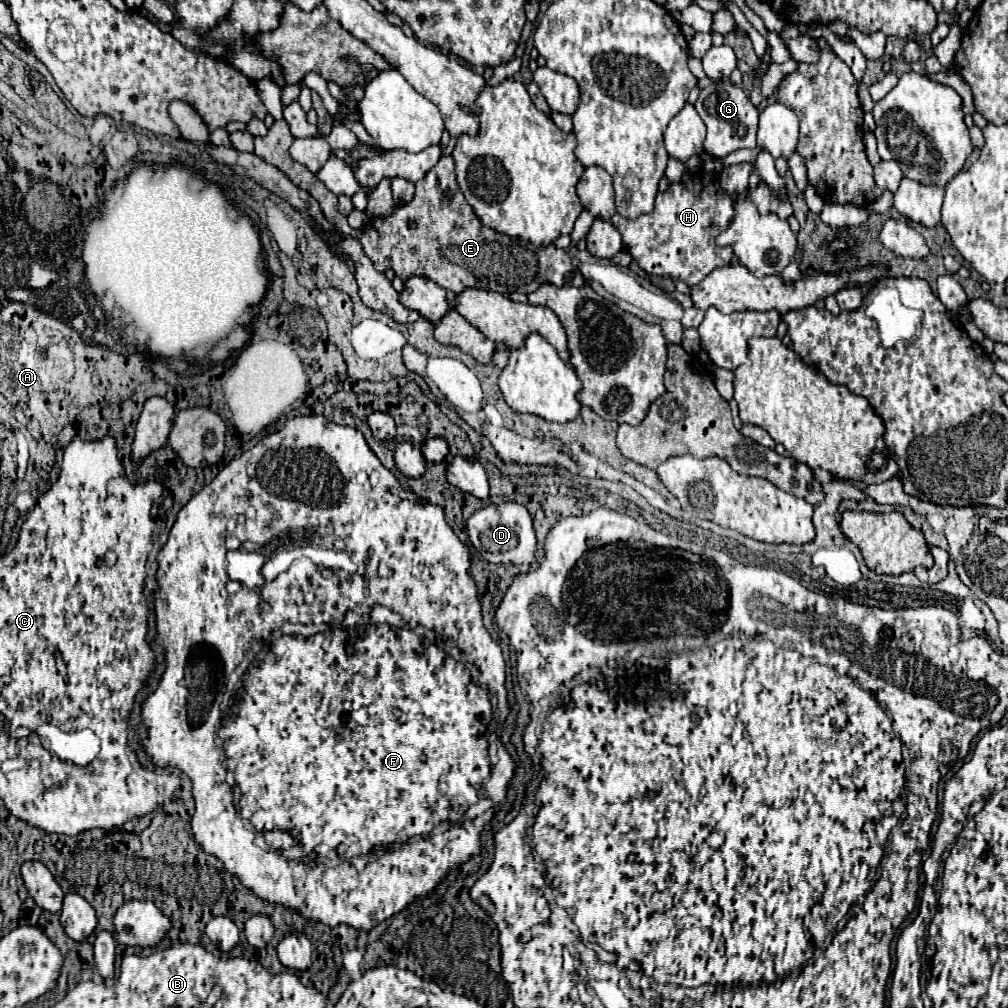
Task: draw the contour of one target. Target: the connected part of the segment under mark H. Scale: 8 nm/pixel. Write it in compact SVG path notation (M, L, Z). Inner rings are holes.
M699 171L691 175L687 181L669 183L667 191L659 191L655 197L655 209L647 215L641 215L637 219L625 219L623 215L613 215L611 223L617 227L617 231L623 235L625 249L631 253L631 257L639 263L639 267L647 275L667 277L673 281L683 281L689 287L697 285L709 271L717 267L727 267L733 249L731 247L717 247L715 237L729 227L729 223L735 219L735 205L733 201L749 197L761 215L775 213L781 219L787 219L793 215L791 203L787 195L777 197L773 189L761 181L757 187L747 187L743 193L725 193L719 183L719 173L707 173Z

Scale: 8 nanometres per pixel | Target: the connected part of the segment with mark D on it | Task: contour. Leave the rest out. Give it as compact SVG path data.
M501 503L501 505L489 505L485 509L479 509L467 519L467 533L475 551L489 563L497 563L497 565L535 563L537 537L533 529L533 519L529 511L519 503Z

